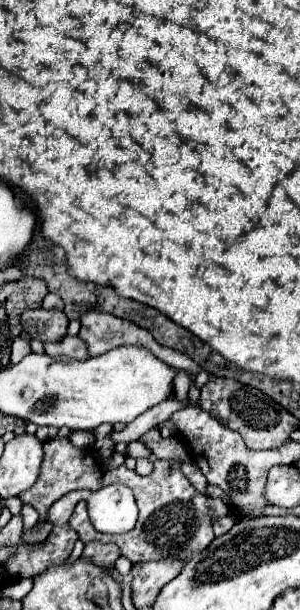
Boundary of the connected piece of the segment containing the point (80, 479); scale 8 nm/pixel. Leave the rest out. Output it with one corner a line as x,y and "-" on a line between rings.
51,439
47,443
43,443
43,451
45,451
45,459
43,459
43,467
41,467
41,475
37,477
35,485
25,491
21,495
21,501
27,505
33,505
39,513
39,525
45,523
47,519
47,511
51,507
51,503
55,503
57,499
61,499
67,491
75,491
75,489
91,489
97,491
101,489
101,463
97,463
93,453
87,453
83,449
77,449
69,443
69,439

